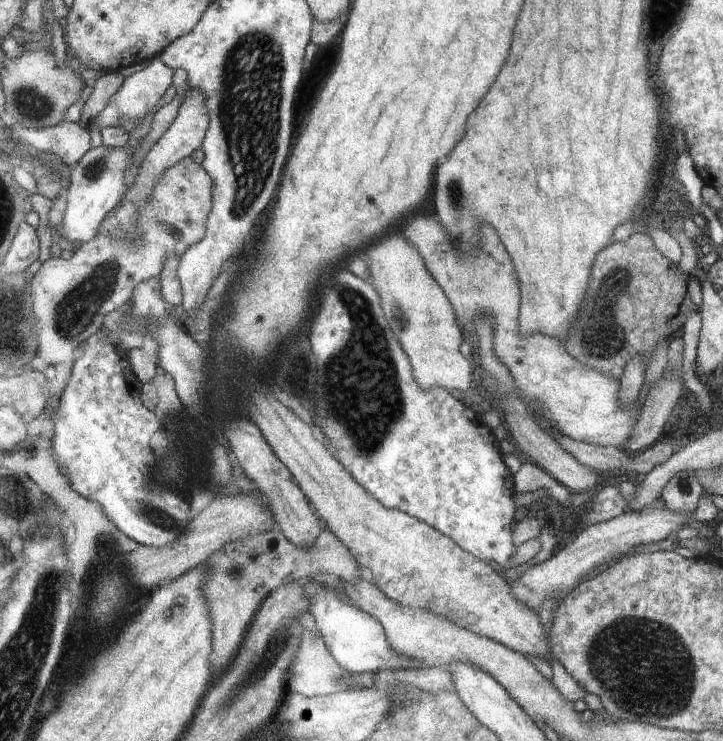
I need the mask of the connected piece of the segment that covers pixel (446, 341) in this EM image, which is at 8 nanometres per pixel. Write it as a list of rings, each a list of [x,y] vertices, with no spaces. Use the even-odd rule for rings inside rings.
[[[400,230],[368,245],[361,254],[367,262],[368,281],[379,294],[386,322],[408,357],[416,382],[425,391],[445,388],[466,392],[470,388],[472,366],[458,352],[458,344],[462,342],[458,319],[443,287],[427,269],[419,250]]]

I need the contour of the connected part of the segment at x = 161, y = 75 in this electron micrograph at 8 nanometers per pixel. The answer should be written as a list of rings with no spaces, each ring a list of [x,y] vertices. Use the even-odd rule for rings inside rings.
[[[156,59],[150,64],[134,69],[129,75],[126,75],[123,86],[120,86],[120,90],[114,94],[113,98],[110,98],[104,110],[92,118],[91,126],[98,126],[100,131],[105,127],[122,127],[122,120],[140,122],[140,118],[145,118],[153,110],[152,108],[156,108],[172,84],[173,73],[174,69],[170,69],[164,62]]]

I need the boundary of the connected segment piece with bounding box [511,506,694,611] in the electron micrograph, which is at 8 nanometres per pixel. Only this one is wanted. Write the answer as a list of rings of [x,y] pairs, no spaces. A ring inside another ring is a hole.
[[[660,506],[654,510],[628,510],[612,520],[589,526],[584,531],[578,532],[572,541],[568,541],[565,548],[553,554],[547,561],[526,570],[522,577],[511,584],[511,593],[536,611],[544,605],[550,607],[551,602],[556,600],[561,592],[568,594],[572,588],[584,580],[583,576],[590,570],[595,570],[604,562],[632,550],[634,546],[666,539],[668,534],[674,531],[677,533],[678,529],[684,527],[686,518],[693,517],[694,513],[692,515],[677,513],[671,508]]]

